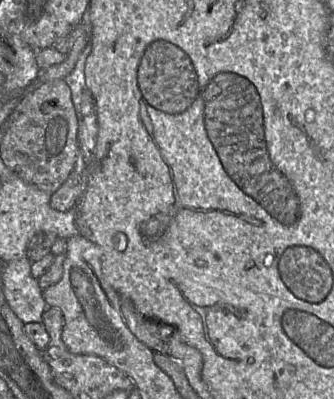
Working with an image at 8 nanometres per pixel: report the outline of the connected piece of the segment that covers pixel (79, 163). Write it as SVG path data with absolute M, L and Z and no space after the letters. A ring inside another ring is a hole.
M78 149L73 169L65 182L50 196L50 206L58 211L65 212L73 209L82 188L82 173L86 164L83 155Z

